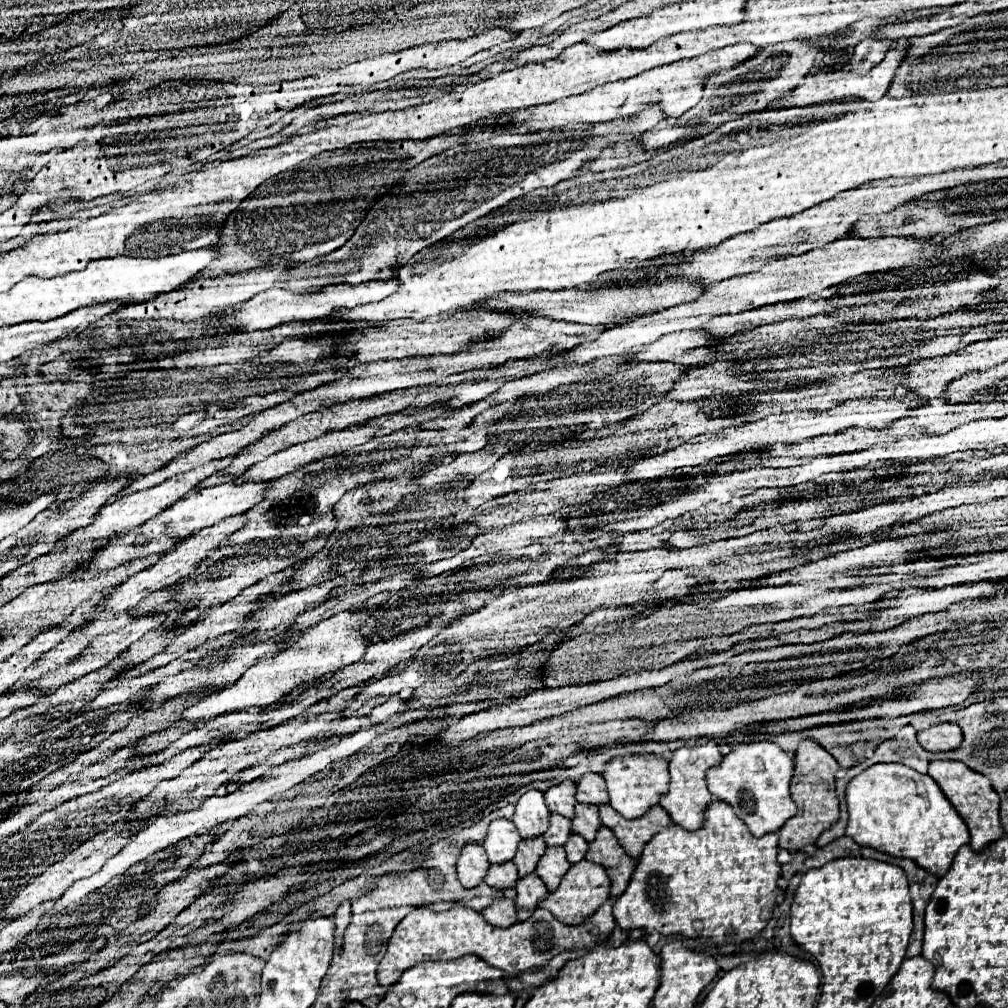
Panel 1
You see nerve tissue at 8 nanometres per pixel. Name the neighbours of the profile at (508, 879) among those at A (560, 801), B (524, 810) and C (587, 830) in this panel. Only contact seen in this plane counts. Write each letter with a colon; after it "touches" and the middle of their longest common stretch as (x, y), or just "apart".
A: apart
B: apart
C: apart

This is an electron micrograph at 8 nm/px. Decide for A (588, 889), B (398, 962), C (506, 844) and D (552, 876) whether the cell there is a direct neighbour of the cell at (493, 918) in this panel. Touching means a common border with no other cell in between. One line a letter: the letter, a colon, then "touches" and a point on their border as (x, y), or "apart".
A: apart
B: touches (495, 925)
C: apart
D: apart

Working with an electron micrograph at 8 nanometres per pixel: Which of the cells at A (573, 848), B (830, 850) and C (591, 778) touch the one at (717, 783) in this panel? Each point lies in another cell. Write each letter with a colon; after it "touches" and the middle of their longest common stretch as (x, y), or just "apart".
A: apart
B: apart
C: apart

